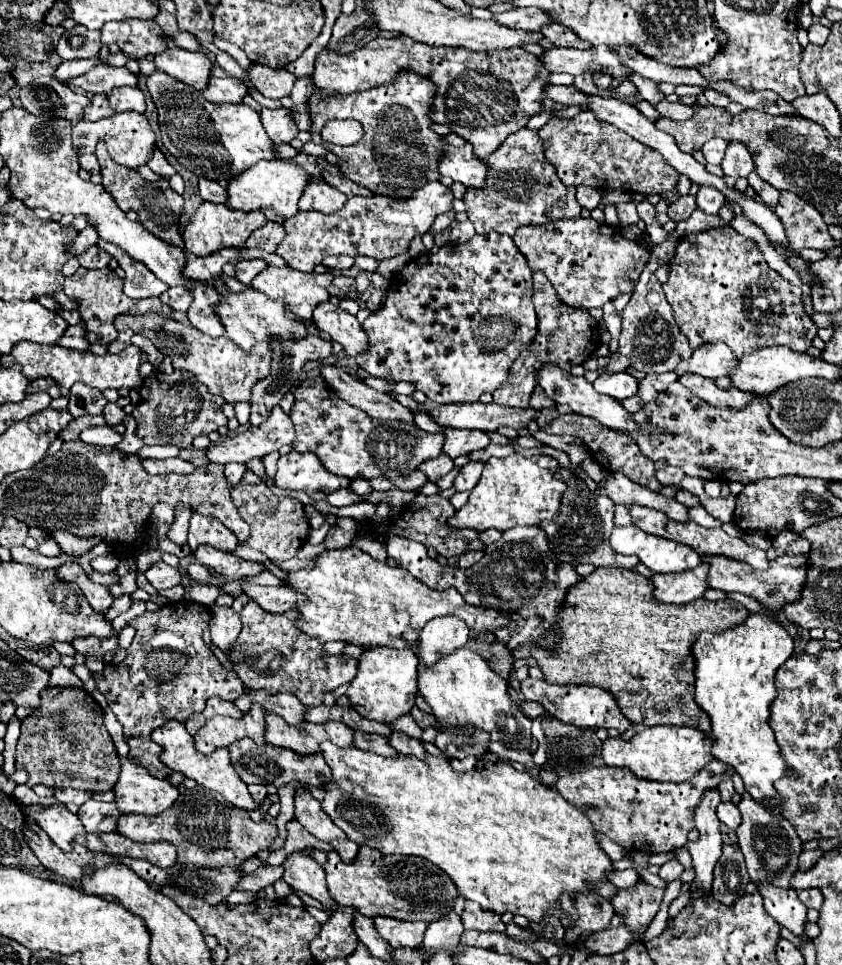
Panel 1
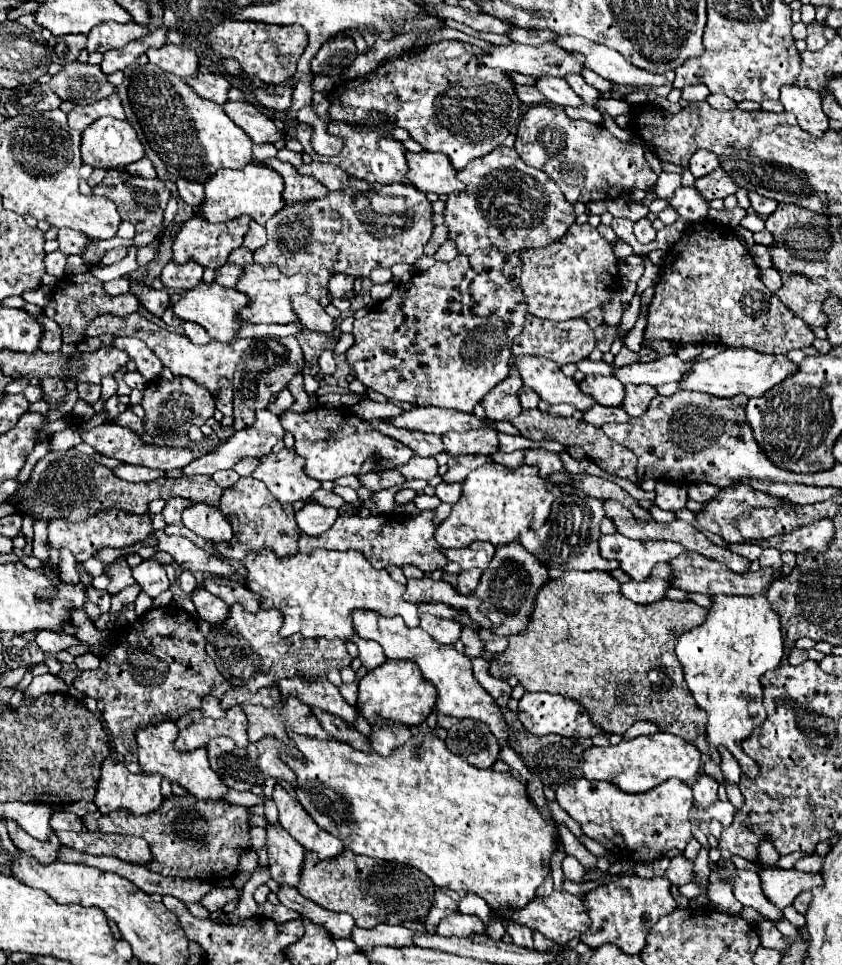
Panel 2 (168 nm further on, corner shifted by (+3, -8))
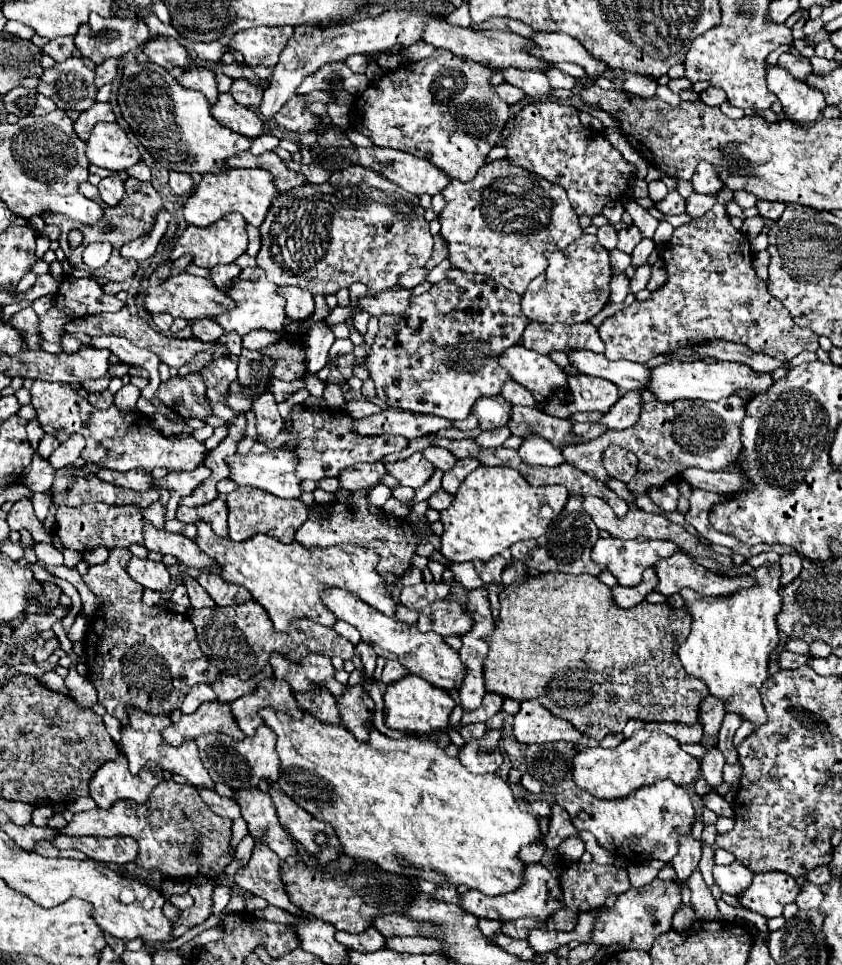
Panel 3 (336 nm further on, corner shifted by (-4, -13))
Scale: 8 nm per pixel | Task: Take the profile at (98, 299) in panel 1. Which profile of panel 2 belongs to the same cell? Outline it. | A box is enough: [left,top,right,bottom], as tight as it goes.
[44,272,140,344]

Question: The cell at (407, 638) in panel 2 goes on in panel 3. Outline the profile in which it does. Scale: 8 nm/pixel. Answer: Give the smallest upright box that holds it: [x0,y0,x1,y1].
[321,587,465,691]

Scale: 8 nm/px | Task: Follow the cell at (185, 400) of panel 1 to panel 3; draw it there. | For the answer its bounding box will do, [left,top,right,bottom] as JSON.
[157,373,211,419]

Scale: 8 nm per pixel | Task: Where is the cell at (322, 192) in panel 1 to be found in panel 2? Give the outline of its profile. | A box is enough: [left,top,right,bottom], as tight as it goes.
[264,158,328,204]

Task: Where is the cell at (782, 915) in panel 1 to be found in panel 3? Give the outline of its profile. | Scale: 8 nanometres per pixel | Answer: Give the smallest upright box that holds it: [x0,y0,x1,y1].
[713,861,753,895]

